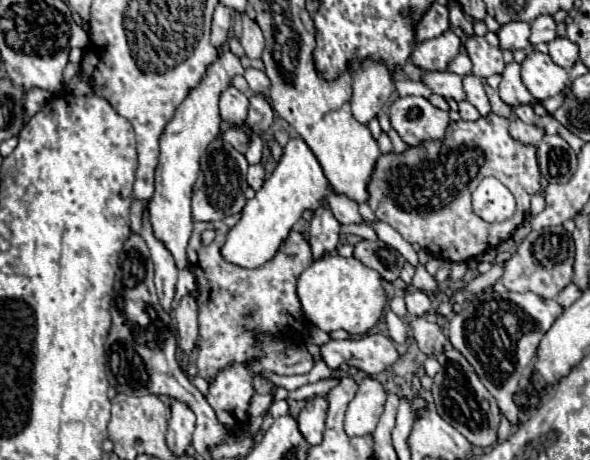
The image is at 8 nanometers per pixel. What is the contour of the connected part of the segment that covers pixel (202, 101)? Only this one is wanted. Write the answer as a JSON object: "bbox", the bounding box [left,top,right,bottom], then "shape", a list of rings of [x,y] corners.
{"bbox":[148,50,244,268],"shape":[[[230,50],[220,52],[220,56],[206,68],[200,84],[190,90],[188,98],[178,106],[174,118],[166,124],[162,138],[160,138],[160,160],[156,166],[156,190],[148,204],[150,222],[154,234],[164,246],[172,252],[176,266],[186,268],[186,246],[192,232],[192,210],[190,210],[190,196],[192,186],[196,182],[200,170],[200,154],[204,154],[206,146],[220,134],[220,112],[218,112],[219,97],[230,84],[232,78],[244,74],[240,58],[234,56]]]}

